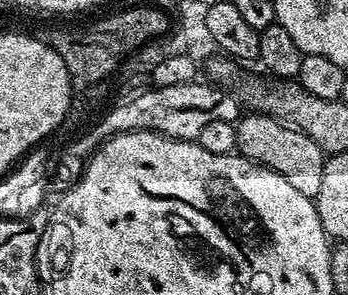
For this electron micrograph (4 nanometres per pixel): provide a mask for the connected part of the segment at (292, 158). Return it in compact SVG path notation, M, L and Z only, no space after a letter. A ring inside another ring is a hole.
M260 112L240 115L234 121L237 142L235 152L259 164L262 168L273 170L289 182L301 194L314 197L321 190L321 174L325 174L325 154L309 134L282 124L271 116L262 116Z

